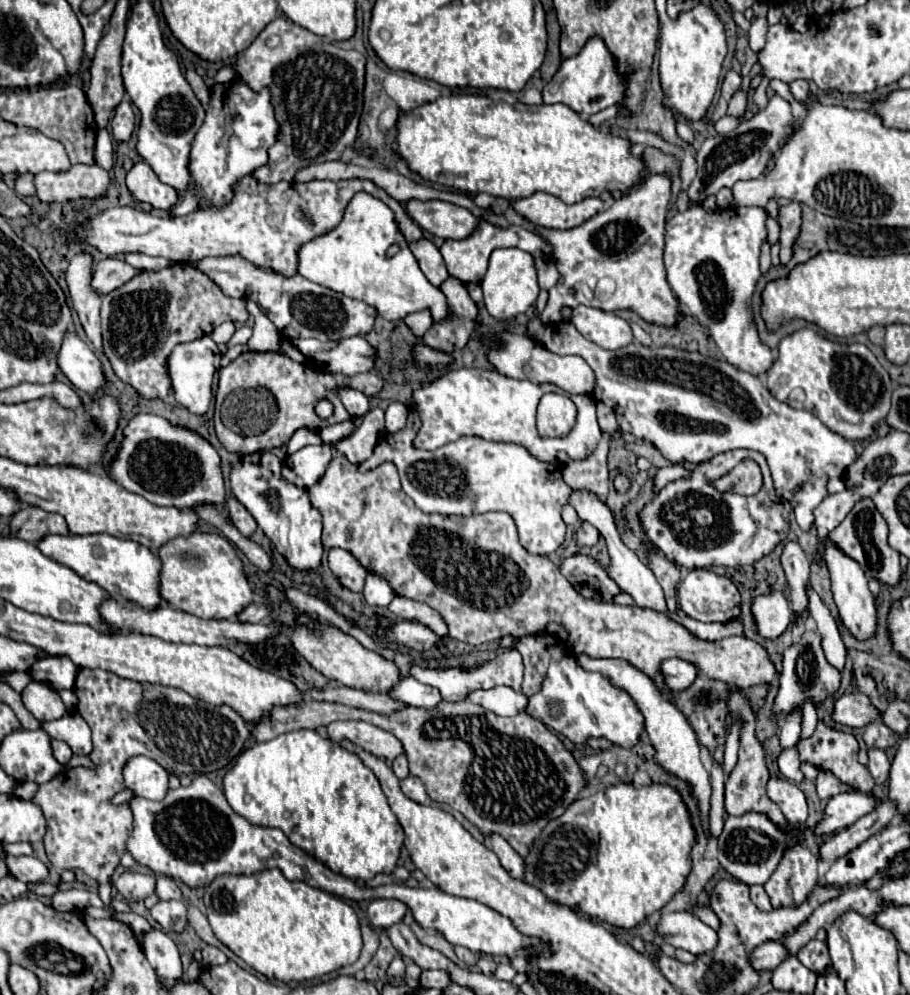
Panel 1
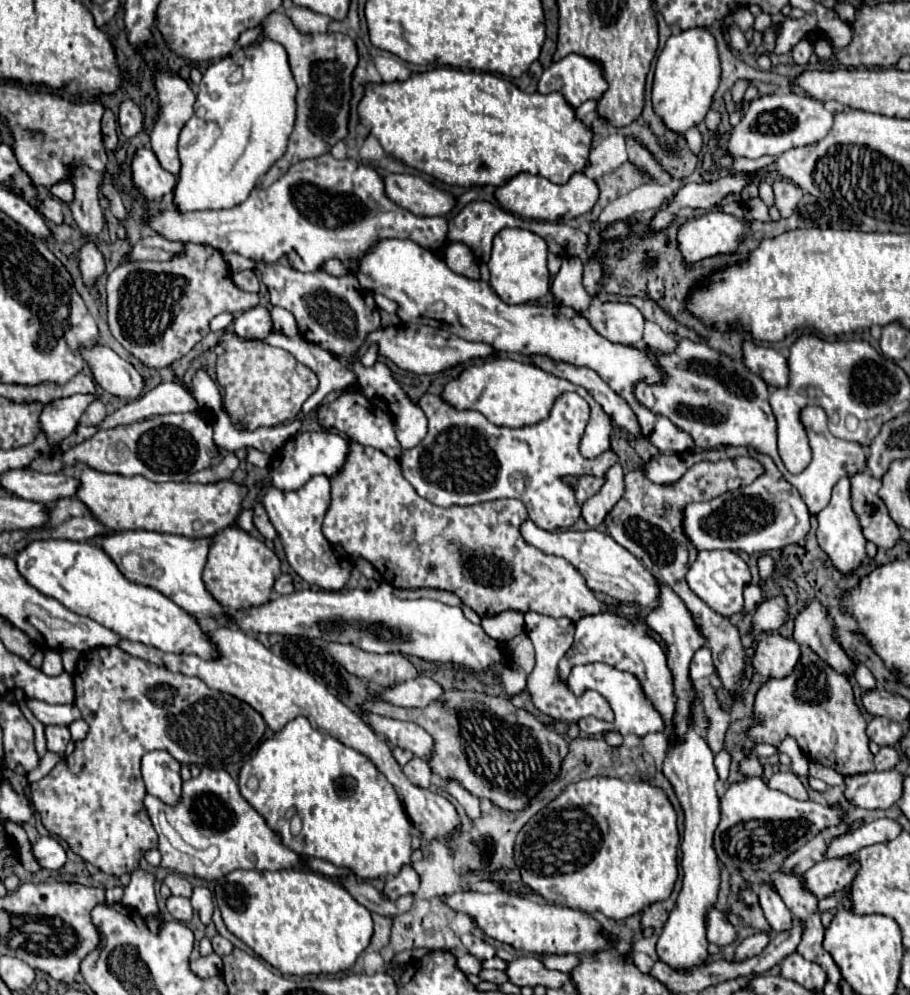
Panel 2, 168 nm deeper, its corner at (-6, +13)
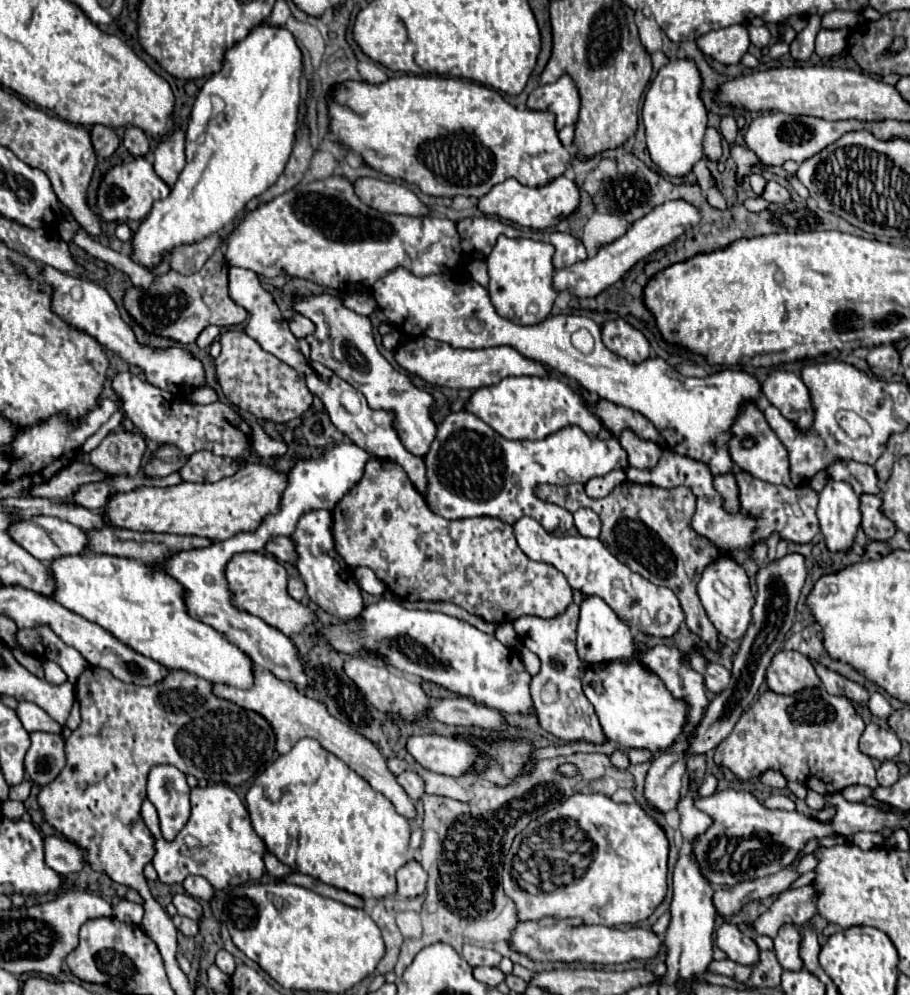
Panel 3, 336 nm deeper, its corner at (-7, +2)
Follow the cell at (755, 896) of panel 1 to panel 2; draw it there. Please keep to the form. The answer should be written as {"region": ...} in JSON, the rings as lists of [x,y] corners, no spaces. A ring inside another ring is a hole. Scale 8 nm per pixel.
{"region":[[[765,882],[757,886],[757,894],[759,894],[759,904],[761,904],[763,912],[765,912],[765,918],[767,918],[769,926],[775,932],[783,932],[783,930],[791,928],[793,914],[787,910],[787,906],[781,900],[781,896]]]}

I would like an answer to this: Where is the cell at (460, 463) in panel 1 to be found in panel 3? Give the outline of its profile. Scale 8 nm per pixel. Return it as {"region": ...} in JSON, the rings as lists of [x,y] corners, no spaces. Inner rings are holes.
{"region":[[[468,411],[450,413],[438,425],[438,435],[424,461],[428,469],[426,501],[434,513],[446,519],[486,515],[510,525],[528,515],[548,533],[554,533],[554,529],[556,533],[566,533],[574,525],[574,519],[570,511],[540,501],[534,495],[538,483],[586,483],[614,469],[628,469],[628,455],[616,437],[590,437],[580,427],[570,425],[540,441],[510,441]]]}

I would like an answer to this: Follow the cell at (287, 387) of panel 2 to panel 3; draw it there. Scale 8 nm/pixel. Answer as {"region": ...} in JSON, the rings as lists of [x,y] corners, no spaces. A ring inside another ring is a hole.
{"region":[[[230,329],[220,335],[222,351],[214,359],[216,379],[230,405],[252,413],[258,419],[270,419],[274,423],[286,423],[300,417],[312,405],[312,393],[306,381],[290,365],[282,363],[272,353],[264,351],[244,331]]]}

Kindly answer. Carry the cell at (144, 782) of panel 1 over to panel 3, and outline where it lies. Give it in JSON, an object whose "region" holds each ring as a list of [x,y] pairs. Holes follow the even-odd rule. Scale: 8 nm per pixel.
{"region":[[[156,765],[148,775],[148,799],[158,809],[162,837],[172,841],[190,817],[186,775],[172,765]]]}

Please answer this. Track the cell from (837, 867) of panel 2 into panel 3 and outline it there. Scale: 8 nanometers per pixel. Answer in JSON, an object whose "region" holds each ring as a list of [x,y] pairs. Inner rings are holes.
{"region":[[[806,885],[800,889],[780,893],[772,907],[766,913],[762,913],[752,923],[752,927],[756,935],[768,935],[774,939],[784,923],[802,927],[812,919],[814,913],[816,913],[816,889],[812,885]]]}

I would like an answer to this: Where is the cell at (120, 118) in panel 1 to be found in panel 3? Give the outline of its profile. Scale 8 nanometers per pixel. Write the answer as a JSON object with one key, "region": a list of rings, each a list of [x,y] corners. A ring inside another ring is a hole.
{"region":[[[126,127],[124,147],[126,147],[132,155],[146,155],[146,153],[150,151],[148,137],[146,137],[144,131],[138,129],[138,127]]]}

